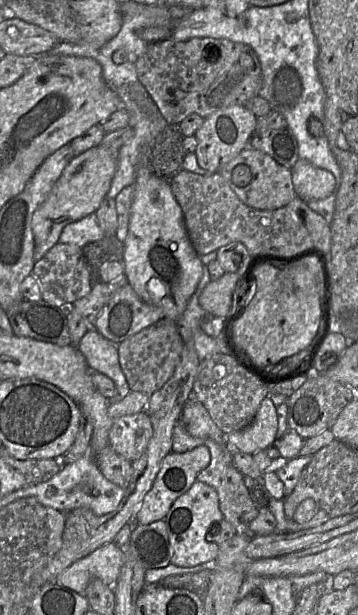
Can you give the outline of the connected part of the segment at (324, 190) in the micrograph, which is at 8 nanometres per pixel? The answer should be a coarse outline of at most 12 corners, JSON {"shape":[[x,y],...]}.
{"shape":[[298,159],[291,173],[296,195],[305,202],[324,199],[334,176]]}

